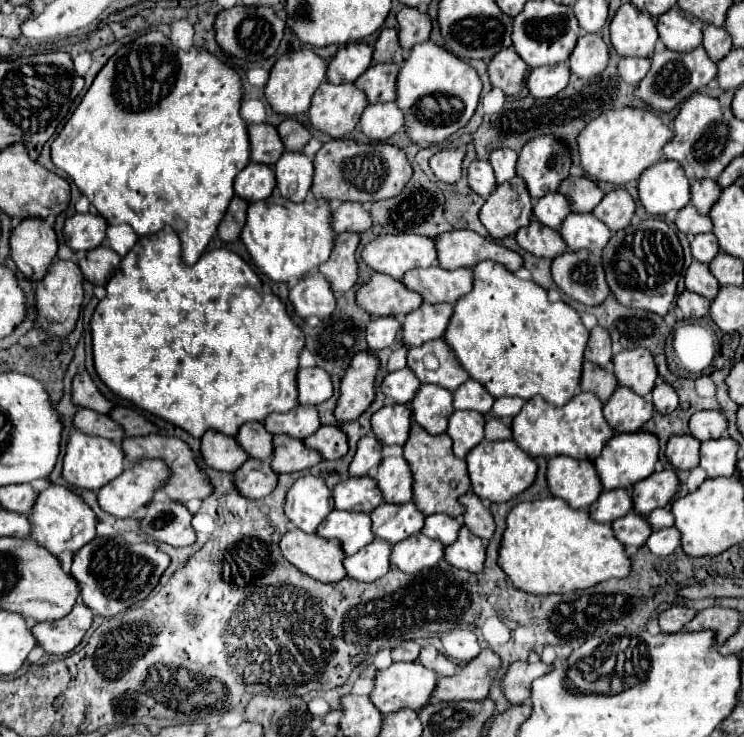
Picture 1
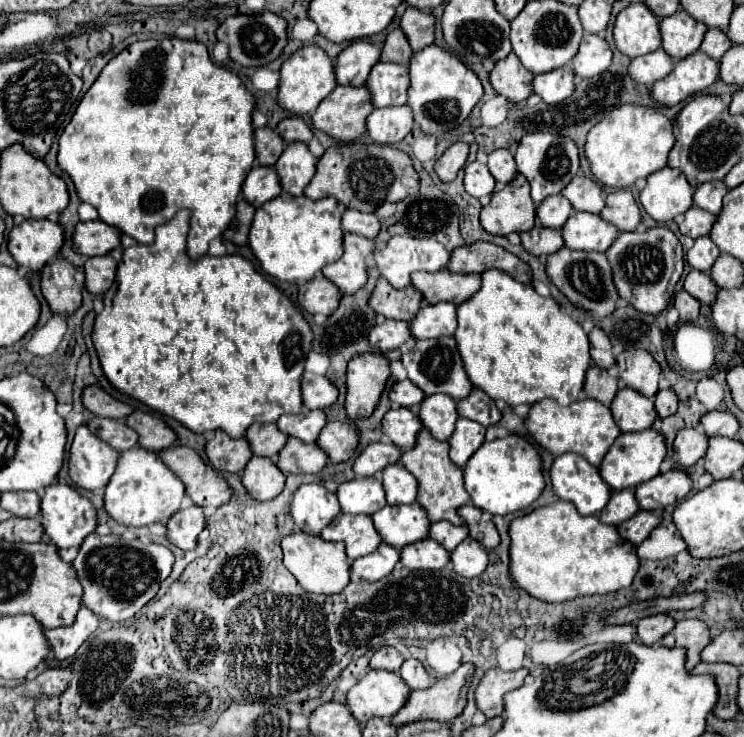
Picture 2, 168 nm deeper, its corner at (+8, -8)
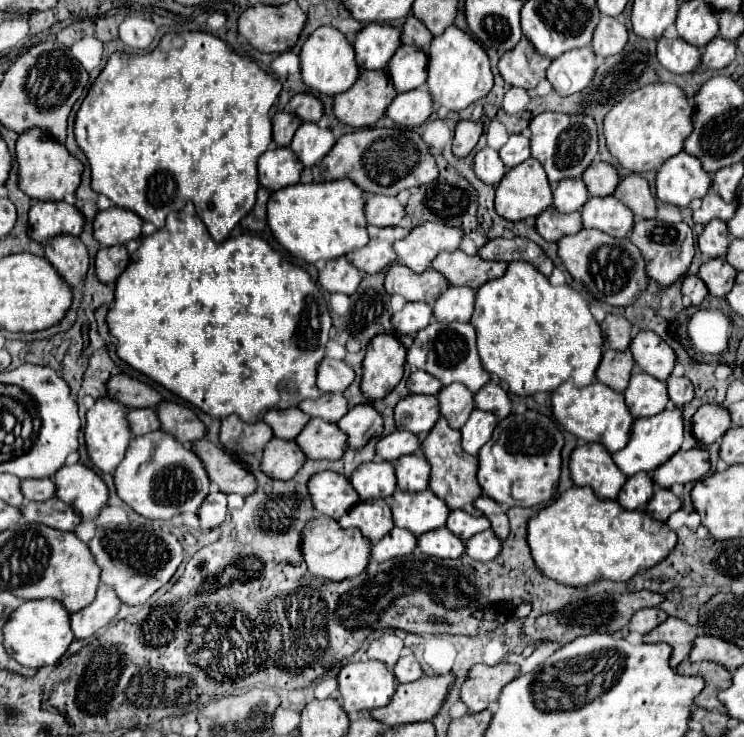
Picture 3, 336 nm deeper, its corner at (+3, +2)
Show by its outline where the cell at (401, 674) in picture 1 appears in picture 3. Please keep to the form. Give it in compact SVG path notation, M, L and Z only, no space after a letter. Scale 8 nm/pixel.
M380 661L348 663L338 671L338 691L346 713L384 707L394 689L394 673Z

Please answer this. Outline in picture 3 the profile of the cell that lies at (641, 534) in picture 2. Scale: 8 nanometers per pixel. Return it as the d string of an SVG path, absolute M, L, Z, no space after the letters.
M658 487L654 491L654 497L648 501L646 505L646 513L652 513L654 519L658 521L666 521L674 511L678 511L682 507L680 497L676 497L670 489L662 489Z

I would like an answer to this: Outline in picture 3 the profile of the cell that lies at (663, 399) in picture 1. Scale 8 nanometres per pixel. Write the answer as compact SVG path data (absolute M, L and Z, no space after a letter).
M670 377L668 379L668 395L674 405L686 405L694 397L694 385L688 377Z

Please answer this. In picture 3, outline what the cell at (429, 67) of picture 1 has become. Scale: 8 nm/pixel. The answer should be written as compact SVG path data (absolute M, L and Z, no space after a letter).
M450 25L442 35L432 39L428 57L430 59L428 59L426 83L436 107L448 111L460 111L476 103L478 99L484 99L492 89L492 71L486 51L478 41L474 41L466 31L458 29L456 25Z

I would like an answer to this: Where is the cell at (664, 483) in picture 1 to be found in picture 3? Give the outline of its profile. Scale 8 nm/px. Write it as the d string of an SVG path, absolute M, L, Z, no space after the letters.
M694 447L688 451L678 451L666 465L660 465L652 479L658 487L672 487L674 483L692 483L702 479L710 471L710 455L708 451Z

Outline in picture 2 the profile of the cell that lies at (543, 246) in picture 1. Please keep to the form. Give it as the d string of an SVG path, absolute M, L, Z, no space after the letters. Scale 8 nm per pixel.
M537 225L531 231L521 233L521 245L535 257L547 257L555 253L555 245L557 251L563 247L563 239L561 239L561 231L545 229Z

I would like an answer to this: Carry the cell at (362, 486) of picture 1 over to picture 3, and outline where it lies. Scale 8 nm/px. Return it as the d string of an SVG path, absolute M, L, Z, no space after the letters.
M374 459L362 463L354 471L350 481L360 495L360 501L386 499L396 491L396 475L394 475L394 465L390 461Z

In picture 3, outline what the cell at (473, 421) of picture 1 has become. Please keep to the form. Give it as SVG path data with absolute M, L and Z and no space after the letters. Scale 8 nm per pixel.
M474 409L468 423L460 429L462 433L462 447L466 449L466 453L470 455L478 455L478 451L482 449L484 443L490 441L492 433L496 427L496 417L494 413L486 413L480 409Z

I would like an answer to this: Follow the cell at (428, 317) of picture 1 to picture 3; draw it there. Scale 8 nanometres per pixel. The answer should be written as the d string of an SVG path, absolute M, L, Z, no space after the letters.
M448 287L448 291L434 303L434 319L468 323L474 313L474 295L476 291L470 287Z

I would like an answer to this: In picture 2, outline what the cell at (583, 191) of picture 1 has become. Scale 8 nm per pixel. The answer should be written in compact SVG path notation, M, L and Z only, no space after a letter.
M573 177L571 183L561 191L575 211L587 211L587 213L599 213L605 205L601 197L601 189L595 181L587 177Z

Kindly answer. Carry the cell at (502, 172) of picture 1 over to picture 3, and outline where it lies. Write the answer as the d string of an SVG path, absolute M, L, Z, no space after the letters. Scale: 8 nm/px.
M524 133L510 135L508 143L498 151L506 169L512 169L530 157L530 139Z

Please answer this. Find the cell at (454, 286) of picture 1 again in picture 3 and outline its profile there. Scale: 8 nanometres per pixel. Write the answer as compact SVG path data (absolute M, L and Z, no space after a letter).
M442 251L432 267L448 277L450 285L466 285L474 291L490 279L498 279L506 273L508 265L498 261L484 261L478 255L466 255L464 251Z

